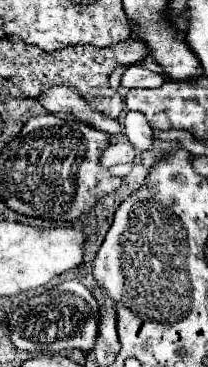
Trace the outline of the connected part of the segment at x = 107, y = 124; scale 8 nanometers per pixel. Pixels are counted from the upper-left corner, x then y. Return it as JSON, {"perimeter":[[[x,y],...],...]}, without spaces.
{"perimeter":[[[52,87],[50,91],[46,91],[46,95],[40,95],[38,101],[48,109],[48,111],[62,111],[62,113],[72,113],[74,117],[78,117],[80,121],[94,125],[96,129],[116,135],[120,133],[120,123],[106,119],[102,115],[98,115],[98,111],[86,107],[82,95],[78,95],[78,91],[74,91],[72,87]]]}

